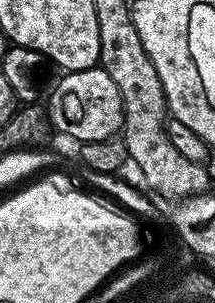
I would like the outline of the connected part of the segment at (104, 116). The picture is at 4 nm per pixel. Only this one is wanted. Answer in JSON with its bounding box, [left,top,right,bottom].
[47,65,123,144]

